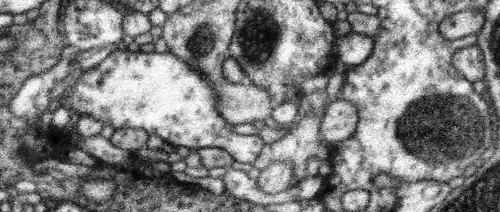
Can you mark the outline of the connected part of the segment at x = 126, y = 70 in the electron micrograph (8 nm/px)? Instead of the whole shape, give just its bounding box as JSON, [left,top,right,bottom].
[61,50,266,163]

